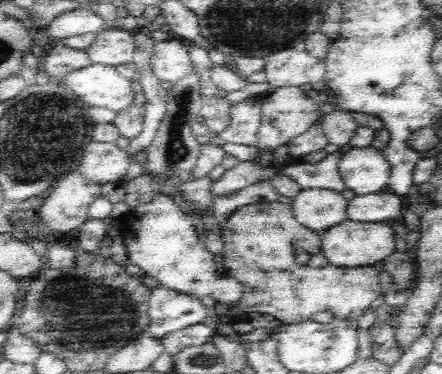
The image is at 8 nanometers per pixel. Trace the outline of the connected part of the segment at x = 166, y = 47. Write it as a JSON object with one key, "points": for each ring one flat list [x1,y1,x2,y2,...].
{"points":[[181,39,158,41,153,48,150,66,159,82,176,82,193,67]]}

